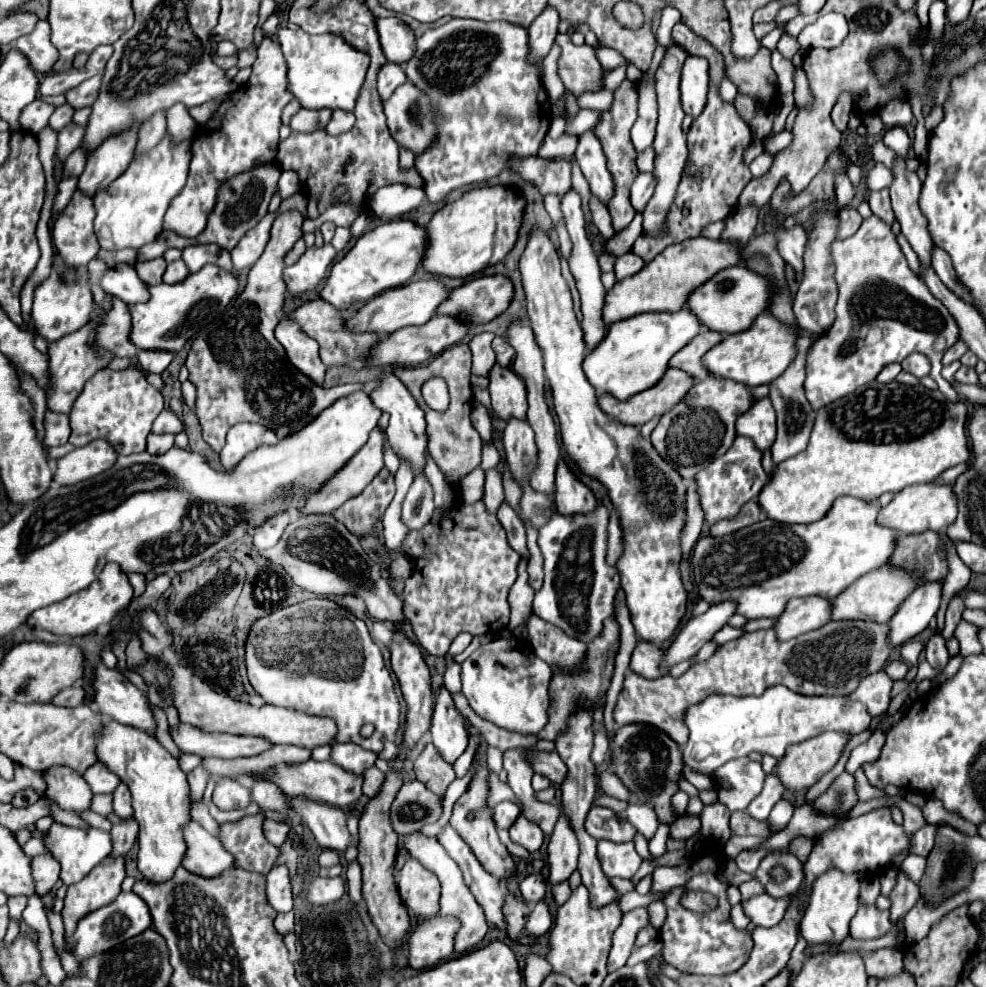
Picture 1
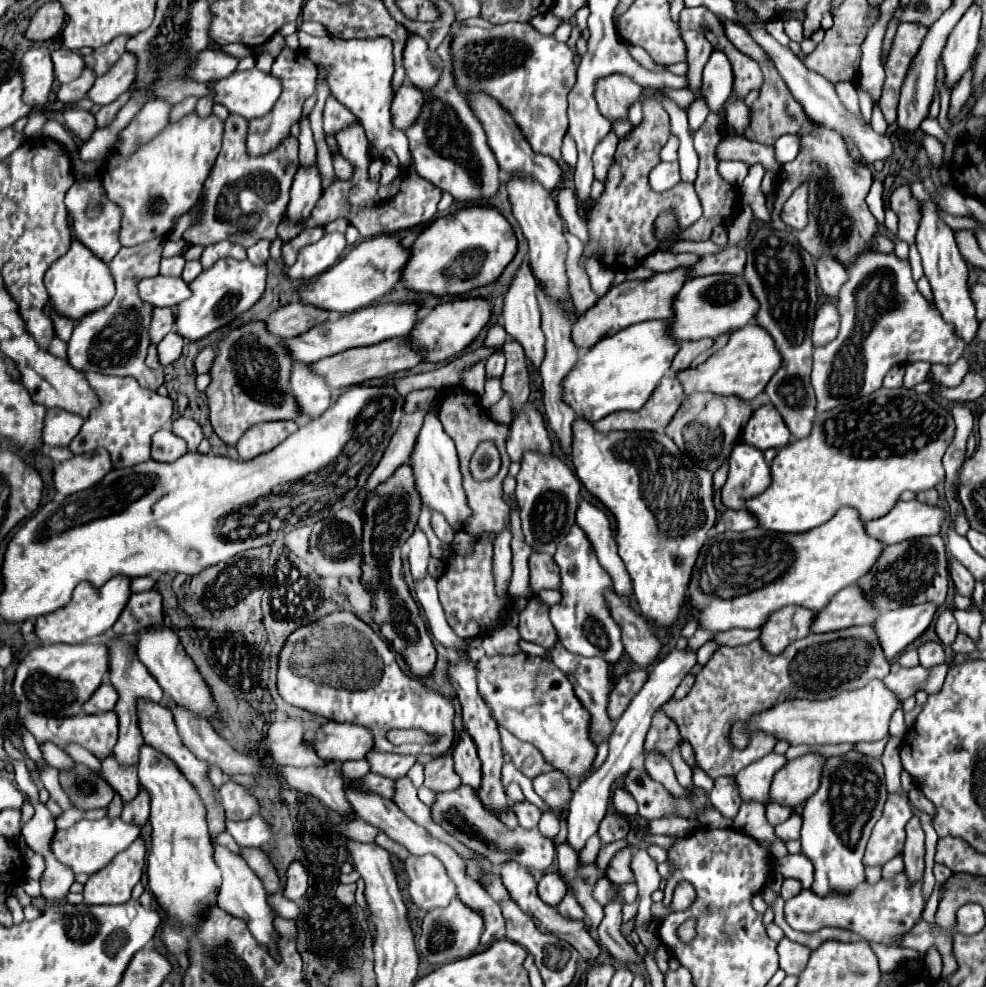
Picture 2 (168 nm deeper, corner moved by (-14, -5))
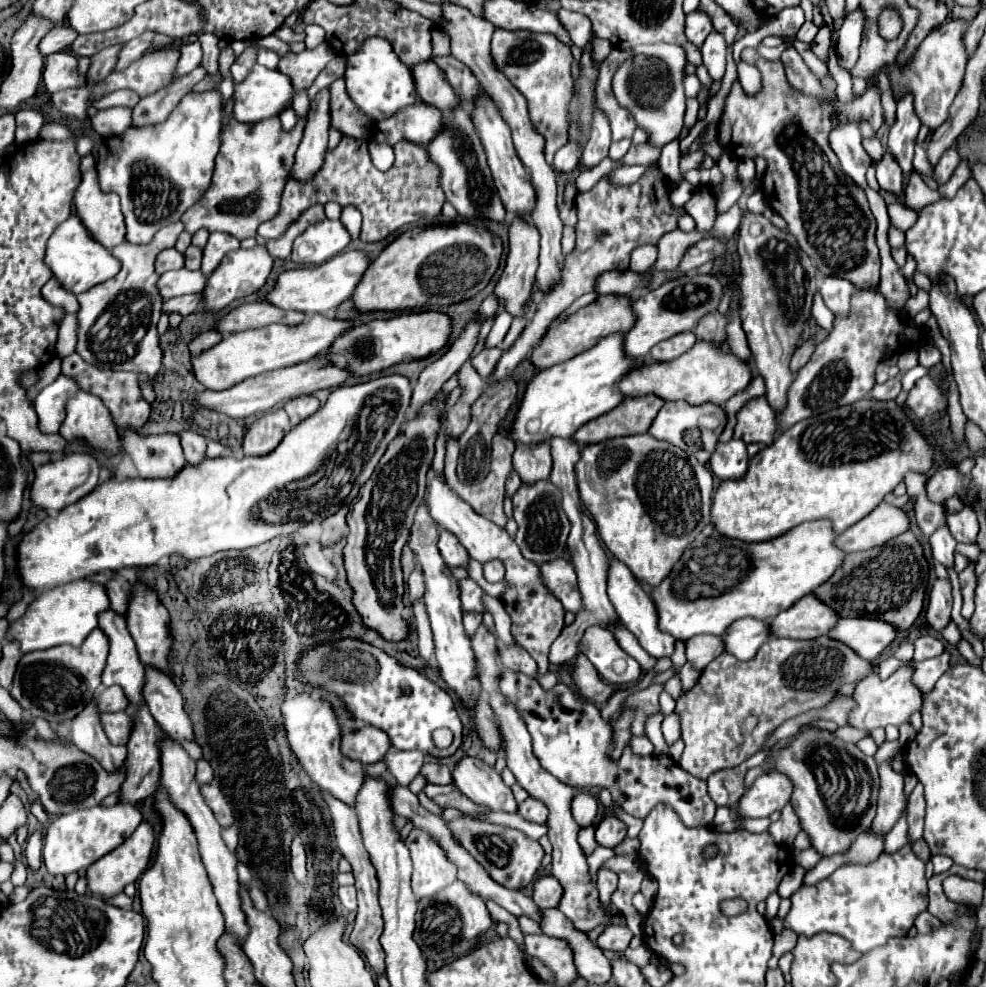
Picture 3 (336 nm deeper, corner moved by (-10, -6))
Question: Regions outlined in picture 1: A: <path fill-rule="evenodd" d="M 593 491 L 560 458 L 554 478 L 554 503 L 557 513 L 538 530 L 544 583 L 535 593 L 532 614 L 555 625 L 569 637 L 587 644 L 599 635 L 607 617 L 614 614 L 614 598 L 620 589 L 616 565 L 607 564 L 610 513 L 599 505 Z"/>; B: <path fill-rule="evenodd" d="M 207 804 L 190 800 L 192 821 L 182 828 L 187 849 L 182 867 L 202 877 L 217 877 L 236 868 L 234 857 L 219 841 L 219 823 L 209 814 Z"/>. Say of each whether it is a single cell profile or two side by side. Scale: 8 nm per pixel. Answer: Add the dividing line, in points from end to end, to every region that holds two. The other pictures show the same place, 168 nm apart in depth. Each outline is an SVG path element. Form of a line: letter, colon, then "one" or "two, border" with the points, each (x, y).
A: two, border (597, 503), (590, 512), (586, 513), (557, 512)
B: two, border (192, 821), (196, 820), (205, 829), (217, 836)

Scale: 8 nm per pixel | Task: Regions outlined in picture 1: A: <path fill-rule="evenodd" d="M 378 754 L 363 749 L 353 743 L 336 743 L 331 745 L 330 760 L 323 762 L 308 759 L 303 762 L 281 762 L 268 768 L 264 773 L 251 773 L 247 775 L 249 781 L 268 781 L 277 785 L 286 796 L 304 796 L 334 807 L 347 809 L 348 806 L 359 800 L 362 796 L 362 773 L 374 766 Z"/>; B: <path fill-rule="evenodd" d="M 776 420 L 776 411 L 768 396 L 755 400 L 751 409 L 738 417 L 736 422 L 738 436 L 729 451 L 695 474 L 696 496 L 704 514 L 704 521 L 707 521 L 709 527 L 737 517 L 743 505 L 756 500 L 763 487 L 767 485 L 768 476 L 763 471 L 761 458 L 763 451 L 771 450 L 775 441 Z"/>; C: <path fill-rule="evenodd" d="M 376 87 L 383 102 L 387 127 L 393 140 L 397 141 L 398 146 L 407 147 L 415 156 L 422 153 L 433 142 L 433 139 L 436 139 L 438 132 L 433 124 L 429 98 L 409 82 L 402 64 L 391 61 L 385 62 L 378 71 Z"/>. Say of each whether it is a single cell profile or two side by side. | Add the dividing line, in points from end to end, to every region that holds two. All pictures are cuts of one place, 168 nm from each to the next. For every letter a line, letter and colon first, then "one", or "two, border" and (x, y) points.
A: two, border (329, 760), (349, 772), (361, 774)
B: two, border (738, 436), (747, 436), (762, 452)
C: two, border (407, 81), (403, 82), (383, 102)

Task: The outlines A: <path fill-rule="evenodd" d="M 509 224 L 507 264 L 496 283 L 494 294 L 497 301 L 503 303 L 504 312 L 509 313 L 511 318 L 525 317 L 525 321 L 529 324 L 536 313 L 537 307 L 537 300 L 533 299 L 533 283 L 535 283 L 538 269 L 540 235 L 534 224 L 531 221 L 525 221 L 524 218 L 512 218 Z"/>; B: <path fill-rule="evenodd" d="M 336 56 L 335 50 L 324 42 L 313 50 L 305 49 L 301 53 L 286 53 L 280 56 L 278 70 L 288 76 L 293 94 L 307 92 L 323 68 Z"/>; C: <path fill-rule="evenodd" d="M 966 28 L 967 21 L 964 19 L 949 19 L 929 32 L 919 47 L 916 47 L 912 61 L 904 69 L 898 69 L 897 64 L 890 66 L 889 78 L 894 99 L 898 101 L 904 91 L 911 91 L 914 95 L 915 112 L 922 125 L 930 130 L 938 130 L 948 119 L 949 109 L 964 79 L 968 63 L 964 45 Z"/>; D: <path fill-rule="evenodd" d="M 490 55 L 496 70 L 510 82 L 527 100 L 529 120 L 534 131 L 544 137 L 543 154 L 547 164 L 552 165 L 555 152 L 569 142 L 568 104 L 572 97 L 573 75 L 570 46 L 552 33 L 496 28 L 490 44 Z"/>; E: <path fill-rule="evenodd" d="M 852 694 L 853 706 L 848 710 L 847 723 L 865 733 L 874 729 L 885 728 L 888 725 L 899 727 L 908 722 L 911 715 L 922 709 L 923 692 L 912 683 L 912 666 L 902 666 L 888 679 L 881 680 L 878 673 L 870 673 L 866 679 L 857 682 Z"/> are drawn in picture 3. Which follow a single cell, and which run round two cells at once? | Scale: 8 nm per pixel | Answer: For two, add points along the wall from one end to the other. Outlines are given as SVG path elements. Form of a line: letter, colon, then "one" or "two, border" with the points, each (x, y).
A: one
B: one
C: one
D: one
E: one

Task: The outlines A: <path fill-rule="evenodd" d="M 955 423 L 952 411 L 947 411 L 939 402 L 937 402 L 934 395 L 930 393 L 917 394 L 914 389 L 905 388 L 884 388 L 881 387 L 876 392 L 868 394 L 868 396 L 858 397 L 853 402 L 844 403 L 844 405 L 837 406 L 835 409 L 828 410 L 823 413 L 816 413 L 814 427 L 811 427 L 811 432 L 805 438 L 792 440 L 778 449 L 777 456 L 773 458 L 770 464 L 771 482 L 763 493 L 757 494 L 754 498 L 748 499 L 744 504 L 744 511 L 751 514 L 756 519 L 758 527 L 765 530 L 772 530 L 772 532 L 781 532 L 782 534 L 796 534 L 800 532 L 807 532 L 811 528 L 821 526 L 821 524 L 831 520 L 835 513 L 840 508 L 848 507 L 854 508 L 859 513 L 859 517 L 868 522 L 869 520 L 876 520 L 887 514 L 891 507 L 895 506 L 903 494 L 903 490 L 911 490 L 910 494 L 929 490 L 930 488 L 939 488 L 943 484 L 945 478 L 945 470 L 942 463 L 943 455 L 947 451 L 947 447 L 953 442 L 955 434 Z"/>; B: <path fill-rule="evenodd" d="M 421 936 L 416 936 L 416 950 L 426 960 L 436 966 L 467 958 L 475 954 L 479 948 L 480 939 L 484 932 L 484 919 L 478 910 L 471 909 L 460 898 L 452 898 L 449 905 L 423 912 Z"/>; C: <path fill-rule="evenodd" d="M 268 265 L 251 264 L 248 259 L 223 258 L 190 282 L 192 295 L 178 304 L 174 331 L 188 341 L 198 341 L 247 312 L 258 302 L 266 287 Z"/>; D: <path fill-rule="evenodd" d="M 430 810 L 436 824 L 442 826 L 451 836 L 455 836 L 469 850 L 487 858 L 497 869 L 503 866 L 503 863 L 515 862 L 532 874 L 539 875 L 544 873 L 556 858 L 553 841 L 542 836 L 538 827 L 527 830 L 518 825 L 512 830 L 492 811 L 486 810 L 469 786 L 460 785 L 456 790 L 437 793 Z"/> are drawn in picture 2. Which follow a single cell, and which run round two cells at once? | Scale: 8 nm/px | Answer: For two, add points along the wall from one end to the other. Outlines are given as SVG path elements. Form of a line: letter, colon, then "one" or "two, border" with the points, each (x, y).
A: one
B: one
C: one
D: one

